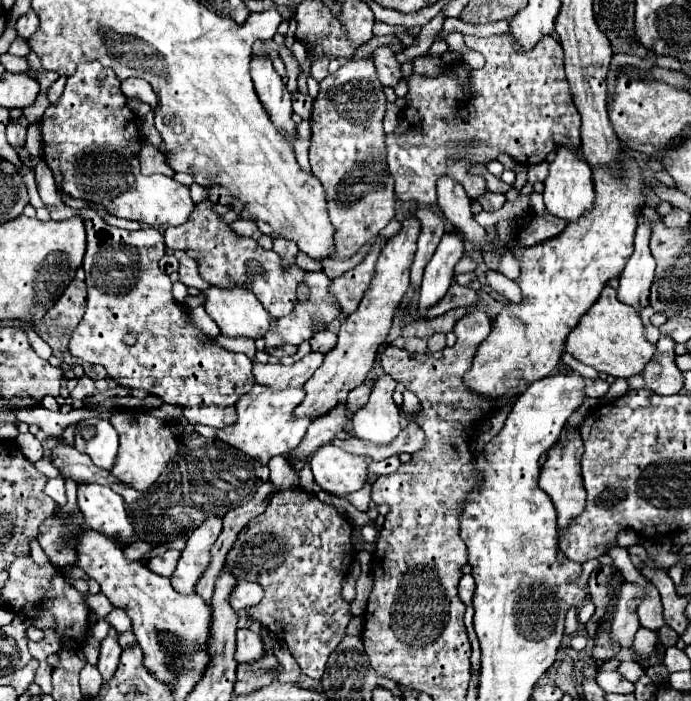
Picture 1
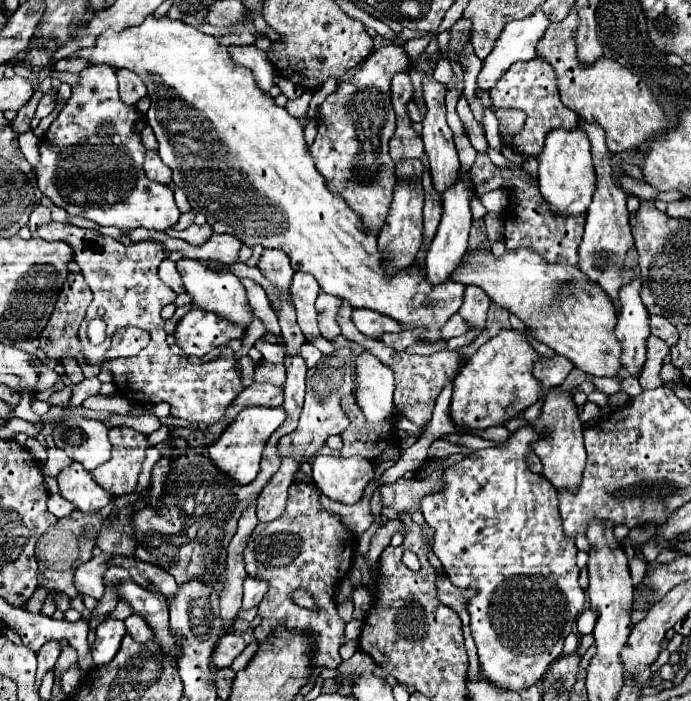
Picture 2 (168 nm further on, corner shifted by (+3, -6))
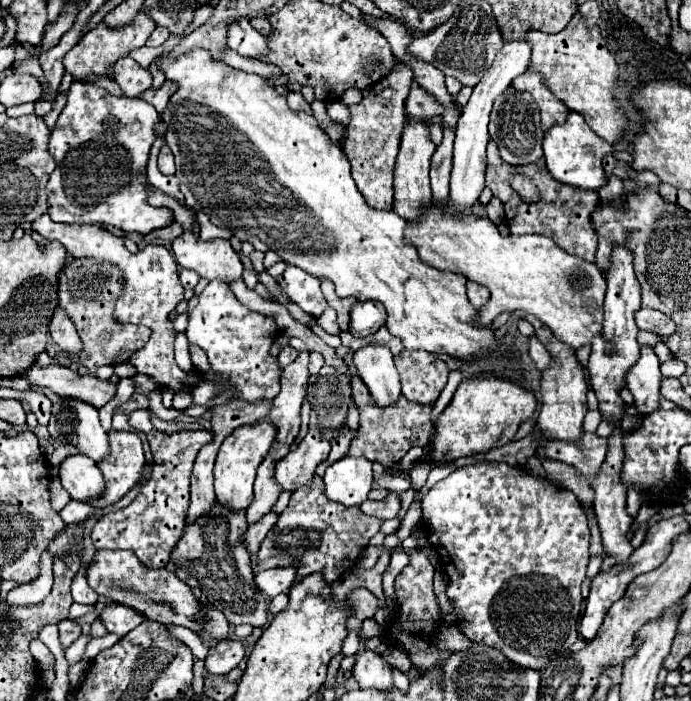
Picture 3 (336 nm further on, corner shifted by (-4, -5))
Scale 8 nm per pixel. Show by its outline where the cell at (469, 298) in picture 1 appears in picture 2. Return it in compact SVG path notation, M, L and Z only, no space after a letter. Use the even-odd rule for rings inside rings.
M366 308L352 310L352 322L368 338L378 338L380 334L402 330L402 326L398 326L398 322L394 322L394 320L378 314L378 312L366 310Z

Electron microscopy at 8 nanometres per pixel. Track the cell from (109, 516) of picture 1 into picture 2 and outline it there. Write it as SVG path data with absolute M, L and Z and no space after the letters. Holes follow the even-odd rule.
M72 462L68 468L64 468L58 474L58 492L76 504L80 512L96 512L102 510L110 502L110 494L102 490L94 478L92 472L84 470L80 462Z

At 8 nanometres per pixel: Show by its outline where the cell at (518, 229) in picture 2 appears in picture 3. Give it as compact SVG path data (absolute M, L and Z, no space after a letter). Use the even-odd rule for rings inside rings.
M489 141L489 145L487 145L487 187L493 191L495 197L499 197L503 201L511 235L517 235L517 237L531 235L531 233L545 235L545 237L553 239L557 245L561 245L561 249L565 249L567 253L573 253L575 257L581 257L589 263L595 263L597 231L593 229L591 215L599 207L597 191L587 193L587 191L573 189L569 185L561 185L561 183L553 181L553 177L549 177L549 171L545 169L543 159L539 159L537 163L531 163L531 165L523 165L523 167L509 165L499 157L499 149L493 141ZM513 175L529 177L535 183L535 187L539 189L539 201L525 203L521 197L517 197L517 193L511 191L511 185L509 185L509 179Z

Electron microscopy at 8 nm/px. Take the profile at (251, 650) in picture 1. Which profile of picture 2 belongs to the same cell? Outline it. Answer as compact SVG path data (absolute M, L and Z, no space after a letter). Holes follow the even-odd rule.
M228 632L228 634L224 634L222 640L216 644L216 648L214 648L214 652L212 652L212 664L214 664L216 668L226 668L226 666L232 664L232 660L234 660L238 654L242 654L244 648L246 648L246 644L244 644L242 636Z

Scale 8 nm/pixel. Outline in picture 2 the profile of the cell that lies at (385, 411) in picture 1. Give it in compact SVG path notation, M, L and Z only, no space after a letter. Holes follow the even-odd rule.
M374 354L356 356L356 400L370 424L384 422L394 410L394 372Z

